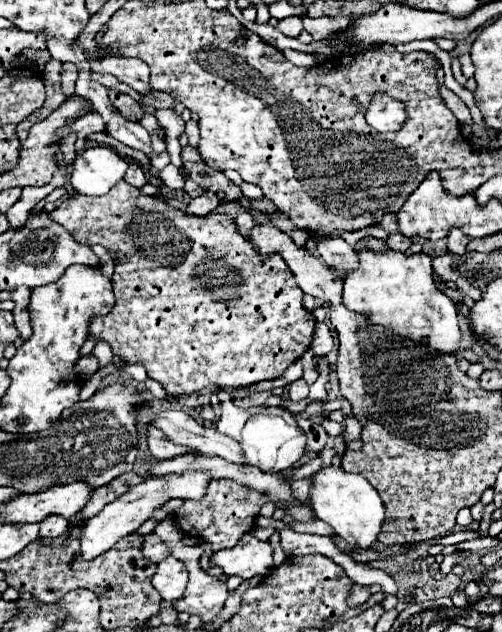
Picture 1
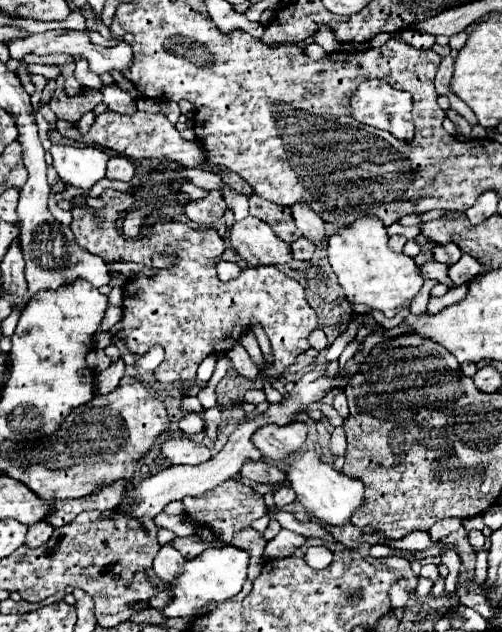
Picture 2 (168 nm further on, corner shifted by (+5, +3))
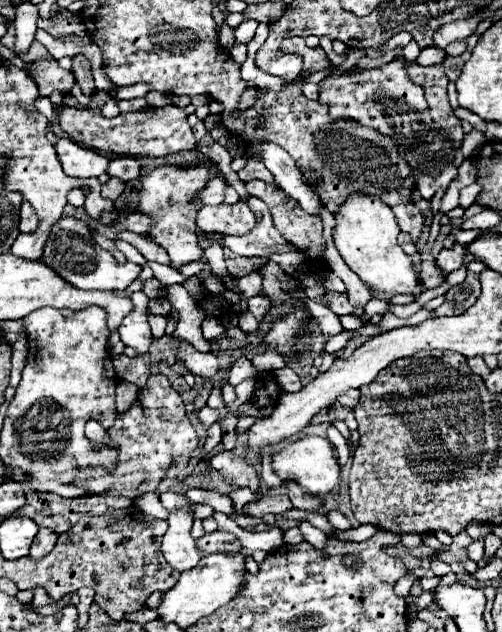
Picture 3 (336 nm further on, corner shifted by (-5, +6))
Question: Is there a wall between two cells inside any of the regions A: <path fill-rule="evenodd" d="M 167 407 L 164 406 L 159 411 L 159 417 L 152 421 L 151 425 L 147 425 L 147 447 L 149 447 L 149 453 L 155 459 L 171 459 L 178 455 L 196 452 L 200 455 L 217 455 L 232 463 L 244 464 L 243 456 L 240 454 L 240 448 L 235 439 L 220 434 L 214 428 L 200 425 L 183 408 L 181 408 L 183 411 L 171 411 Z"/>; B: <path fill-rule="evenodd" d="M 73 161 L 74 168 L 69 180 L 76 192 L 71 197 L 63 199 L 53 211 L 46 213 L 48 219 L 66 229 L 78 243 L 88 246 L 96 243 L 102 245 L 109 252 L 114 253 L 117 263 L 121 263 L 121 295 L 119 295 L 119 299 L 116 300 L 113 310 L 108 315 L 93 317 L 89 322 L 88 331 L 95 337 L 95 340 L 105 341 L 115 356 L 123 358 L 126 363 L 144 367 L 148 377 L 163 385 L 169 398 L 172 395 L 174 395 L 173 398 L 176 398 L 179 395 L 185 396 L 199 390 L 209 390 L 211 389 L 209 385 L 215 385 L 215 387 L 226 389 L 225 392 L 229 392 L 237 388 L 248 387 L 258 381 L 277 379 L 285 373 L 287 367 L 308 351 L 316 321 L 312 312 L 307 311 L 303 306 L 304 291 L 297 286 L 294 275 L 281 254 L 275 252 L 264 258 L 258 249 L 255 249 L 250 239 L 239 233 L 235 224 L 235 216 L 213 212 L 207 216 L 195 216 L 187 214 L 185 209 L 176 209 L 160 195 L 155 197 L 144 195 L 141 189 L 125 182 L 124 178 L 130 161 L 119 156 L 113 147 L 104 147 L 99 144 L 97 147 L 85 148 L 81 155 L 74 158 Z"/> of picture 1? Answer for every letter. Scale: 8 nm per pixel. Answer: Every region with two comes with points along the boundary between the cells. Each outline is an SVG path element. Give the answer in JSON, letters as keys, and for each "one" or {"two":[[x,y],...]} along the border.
{"A":{"two":[[151,425],[154,425],[176,445],[186,446],[192,451]]},"B":{"two":[[123,180],[117,182],[102,195],[85,195],[75,192]]}}

